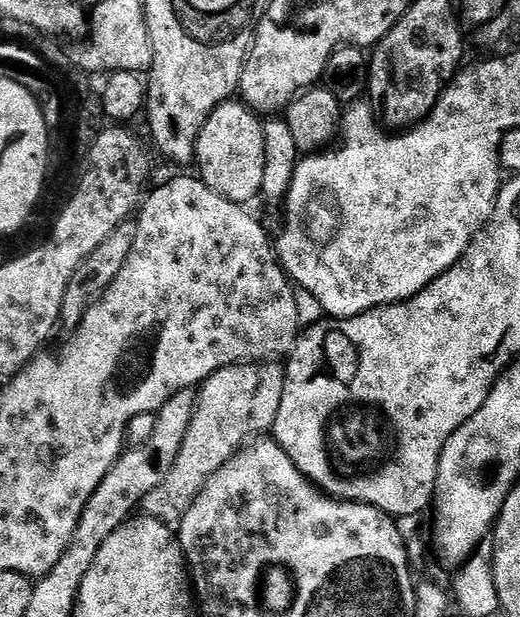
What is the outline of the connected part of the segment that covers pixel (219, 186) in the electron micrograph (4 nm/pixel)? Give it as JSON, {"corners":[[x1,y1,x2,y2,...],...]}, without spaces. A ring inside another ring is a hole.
{"corners":[[227,101,220,104,208,117,202,132,198,134,196,164,198,163,198,171,202,174,200,179,205,187,228,201,239,205,250,205,254,198,259,198,264,181,264,123,246,106,245,102,234,102]]}

